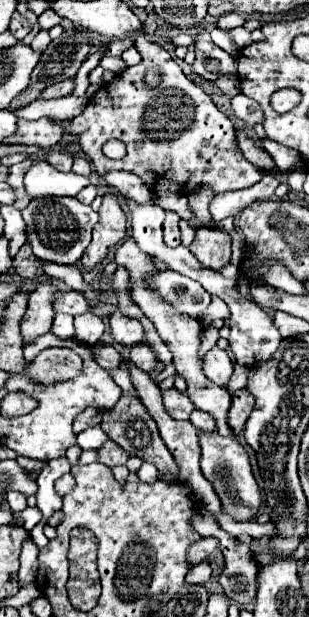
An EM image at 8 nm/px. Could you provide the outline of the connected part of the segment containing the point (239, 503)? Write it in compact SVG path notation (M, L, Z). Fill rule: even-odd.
M199 432L199 446L201 446L203 476L213 484L223 504L223 510L229 512L235 520L253 520L257 516L259 506L263 504L263 496L251 472L245 448L235 438L225 438L217 432Z

